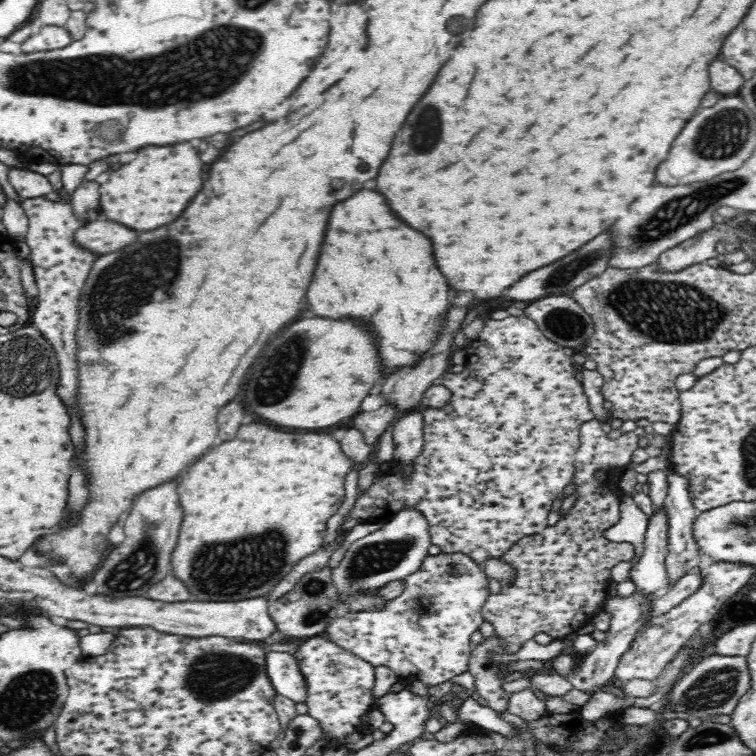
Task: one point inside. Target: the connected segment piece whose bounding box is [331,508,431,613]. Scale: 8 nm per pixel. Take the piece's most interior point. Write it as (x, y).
(396, 550)

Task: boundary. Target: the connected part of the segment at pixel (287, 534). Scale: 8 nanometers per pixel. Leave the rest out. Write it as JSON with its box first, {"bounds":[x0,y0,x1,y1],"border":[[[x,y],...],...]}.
{"bounds":[172,422,354,602],"border":[[[250,422],[244,424],[242,430],[238,432],[236,440],[228,440],[222,442],[218,446],[212,446],[206,454],[202,454],[202,458],[198,458],[198,462],[194,462],[188,472],[184,472],[182,482],[178,486],[180,490],[180,502],[182,508],[186,512],[184,522],[182,522],[182,530],[180,530],[180,540],[176,546],[176,552],[172,556],[172,566],[174,566],[174,574],[186,582],[188,590],[192,592],[192,600],[216,600],[216,602],[239,601],[244,598],[254,598],[254,596],[262,596],[266,592],[270,592],[274,586],[286,578],[294,566],[310,556],[312,552],[316,552],[321,548],[322,539],[326,534],[326,525],[328,519],[339,512],[339,508],[346,498],[346,488],[344,487],[346,474],[354,466],[350,458],[344,453],[342,444],[338,442],[336,437],[330,434],[330,430],[325,432],[320,430],[282,430],[276,426],[270,426],[266,422]]]}

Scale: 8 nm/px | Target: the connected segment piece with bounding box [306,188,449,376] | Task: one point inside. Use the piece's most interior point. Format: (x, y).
(372, 266)

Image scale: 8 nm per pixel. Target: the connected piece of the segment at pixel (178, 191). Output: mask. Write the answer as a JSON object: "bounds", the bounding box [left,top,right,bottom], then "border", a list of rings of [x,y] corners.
{"bounds":[100,142,204,230],"border":[[[184,142],[176,146],[148,146],[136,152],[136,158],[128,164],[122,164],[118,170],[108,174],[108,180],[100,186],[102,212],[120,224],[130,228],[148,230],[158,228],[168,222],[174,222],[180,216],[190,200],[202,190],[204,162],[198,156],[198,150]]]}

